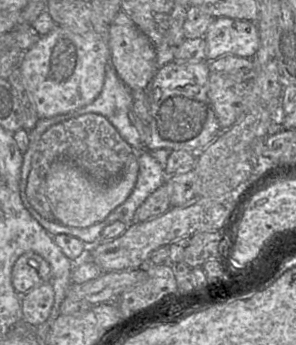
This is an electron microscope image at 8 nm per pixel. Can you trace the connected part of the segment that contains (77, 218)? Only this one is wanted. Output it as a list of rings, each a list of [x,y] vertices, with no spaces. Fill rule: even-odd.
[[[135,155],[128,158],[121,174],[110,183],[98,183],[78,166],[66,159],[55,161],[45,179],[45,195],[59,223],[87,228],[103,221],[116,207],[121,205],[133,191],[139,174],[139,163]]]

